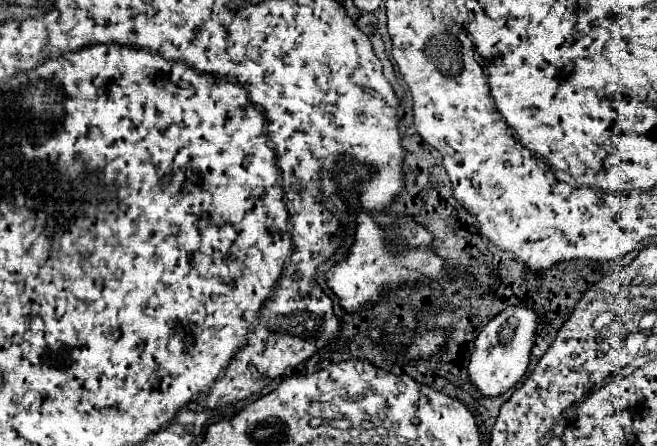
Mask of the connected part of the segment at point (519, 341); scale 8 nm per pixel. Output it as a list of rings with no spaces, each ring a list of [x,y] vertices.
[[[519,303],[517,307],[507,307],[505,311],[495,315],[481,329],[475,341],[475,351],[471,353],[469,361],[469,377],[481,395],[497,397],[505,393],[509,387],[513,387],[525,375],[529,365],[529,355],[535,345],[537,325],[539,317],[535,309],[531,309],[527,303]]]

